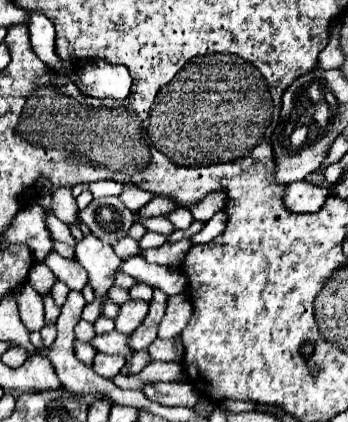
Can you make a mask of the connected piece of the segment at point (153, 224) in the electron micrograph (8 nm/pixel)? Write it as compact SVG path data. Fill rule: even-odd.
M136 212L136 222L142 222L148 230L152 230L152 232L160 232L160 234L164 234L164 236L168 236L170 232L174 232L176 228L172 228L172 224L170 224L170 220L166 220L166 218L150 218L150 220L144 220L144 218L140 218L138 216L138 212Z

